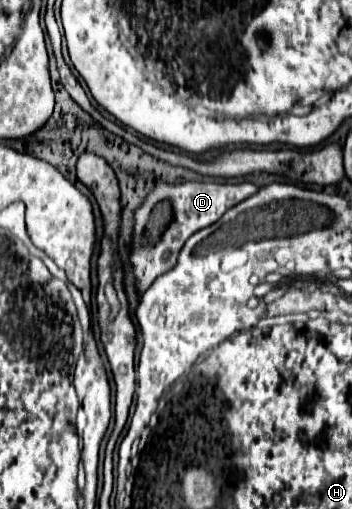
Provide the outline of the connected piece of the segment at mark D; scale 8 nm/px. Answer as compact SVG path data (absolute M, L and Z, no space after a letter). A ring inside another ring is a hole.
M185 182L185 184L175 184L175 186L159 184L151 194L148 194L145 202L135 212L134 216L132 242L135 242L135 246L133 246L133 252L131 252L131 262L133 262L133 268L135 268L139 294L143 294L159 274L163 274L163 272L167 272L167 270L171 270L175 266L177 254L179 254L179 250L183 248L185 240L191 234L195 234L197 230L201 230L205 226L211 226L233 204L239 204L241 200L249 198L251 194L255 194L257 190L259 188L249 184L249 182L243 182L243 184L237 184L237 186L215 184L215 182ZM161 200L169 200L173 204L173 220L169 222L169 228L165 228L165 232L155 242L146 244L144 236L146 225L150 220L154 207Z

